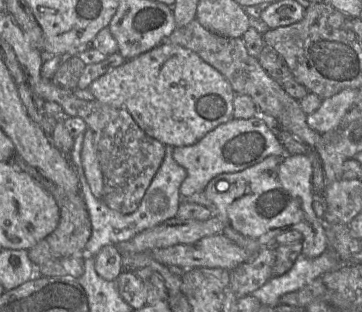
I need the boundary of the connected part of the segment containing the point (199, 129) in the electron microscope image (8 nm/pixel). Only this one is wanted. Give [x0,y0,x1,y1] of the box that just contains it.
[87,41,235,147]

